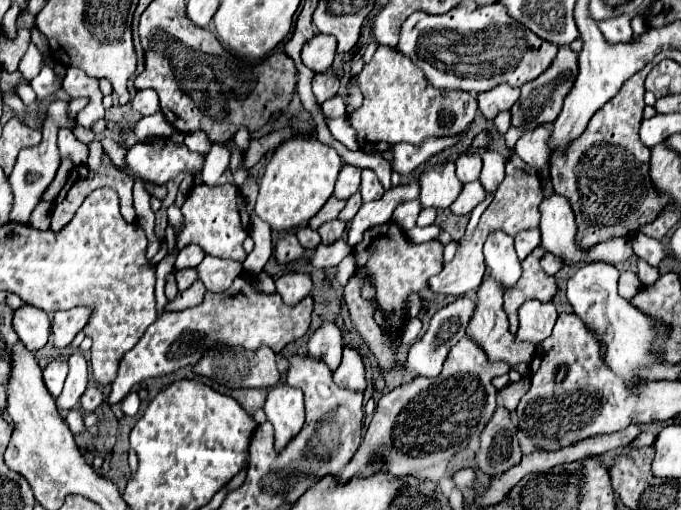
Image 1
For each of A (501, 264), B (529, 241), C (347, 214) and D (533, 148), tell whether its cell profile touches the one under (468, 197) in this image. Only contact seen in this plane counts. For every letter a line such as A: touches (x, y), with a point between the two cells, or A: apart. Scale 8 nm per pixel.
A: apart
B: apart
C: apart
D: apart

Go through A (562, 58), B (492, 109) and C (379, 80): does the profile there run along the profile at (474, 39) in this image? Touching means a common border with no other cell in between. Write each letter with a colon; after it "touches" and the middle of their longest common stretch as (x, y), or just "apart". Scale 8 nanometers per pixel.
A: touches (543, 72)
B: touches (497, 86)
C: touches (426, 79)

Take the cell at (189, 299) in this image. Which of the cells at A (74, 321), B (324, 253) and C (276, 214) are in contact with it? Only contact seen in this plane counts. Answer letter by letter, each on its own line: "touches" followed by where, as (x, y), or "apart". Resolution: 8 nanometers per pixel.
A: apart
B: apart
C: apart

